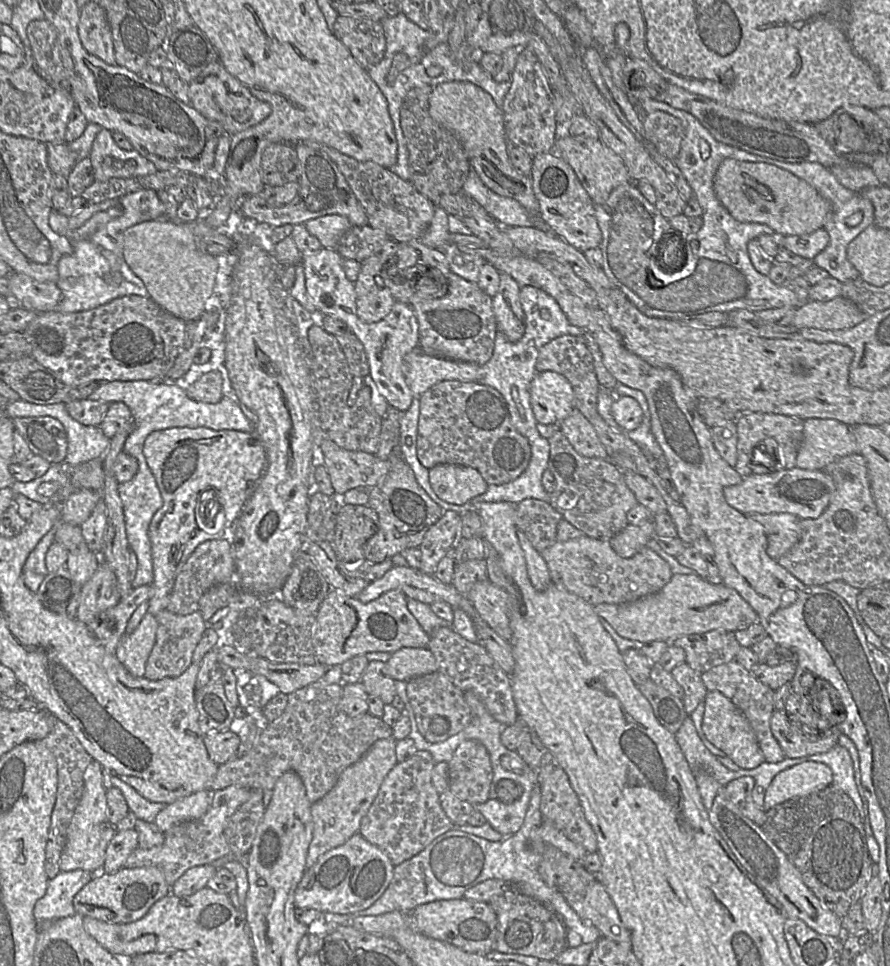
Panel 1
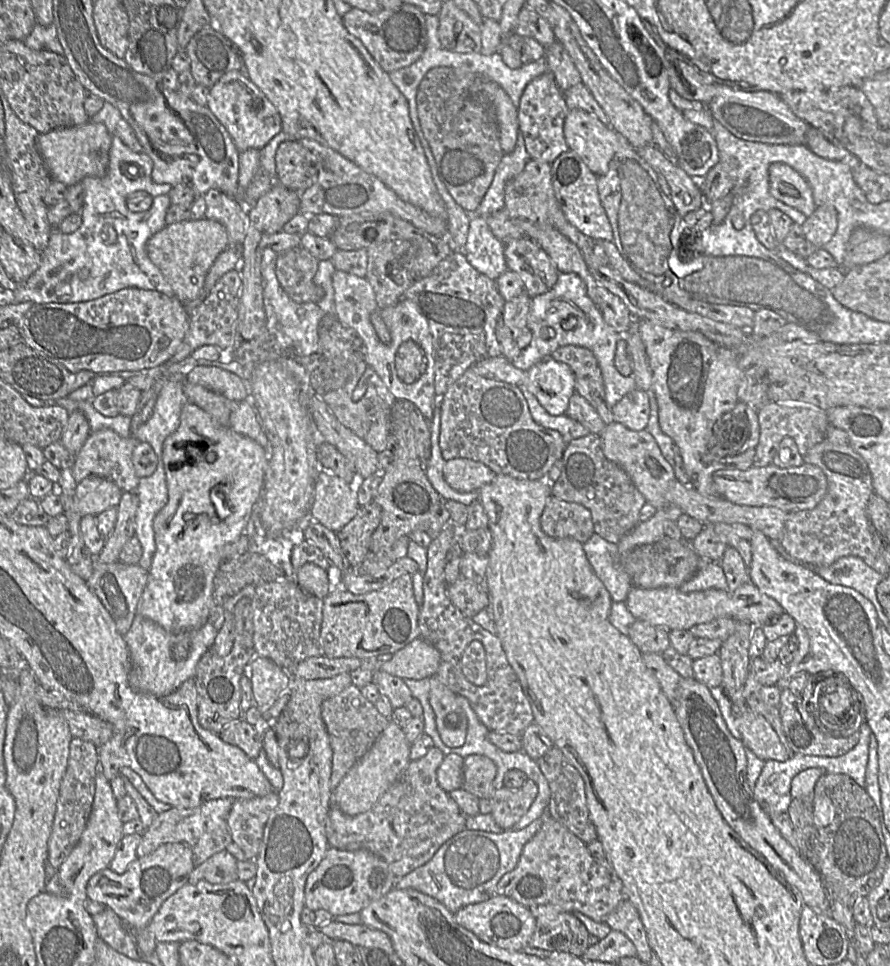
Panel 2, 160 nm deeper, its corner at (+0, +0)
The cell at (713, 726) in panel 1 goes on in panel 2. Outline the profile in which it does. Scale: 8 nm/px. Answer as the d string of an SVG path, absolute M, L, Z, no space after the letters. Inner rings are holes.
M732 704L732 712L741 741L758 758L764 761L783 762L791 757L776 731L762 715L752 711L748 706L745 710L740 710L734 704Z

